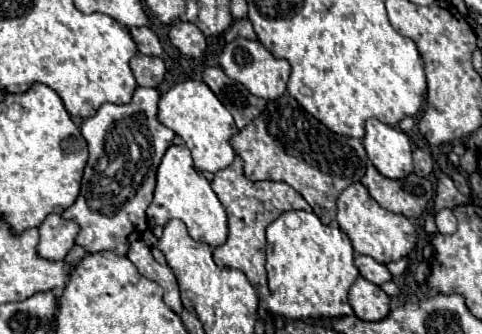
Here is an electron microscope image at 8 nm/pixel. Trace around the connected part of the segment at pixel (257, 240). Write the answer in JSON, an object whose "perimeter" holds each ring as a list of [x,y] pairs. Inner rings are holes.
{"perimeter":[[[240,157],[226,169],[220,169],[212,181],[212,189],[228,213],[228,239],[214,249],[214,261],[222,267],[234,267],[242,271],[254,287],[264,287],[266,279],[266,227],[278,219],[284,211],[304,209],[310,205],[288,183],[278,181],[252,181],[244,175],[244,163]]]}

